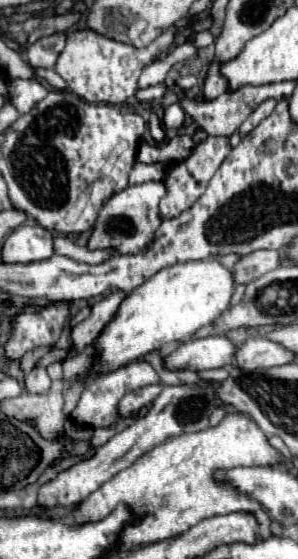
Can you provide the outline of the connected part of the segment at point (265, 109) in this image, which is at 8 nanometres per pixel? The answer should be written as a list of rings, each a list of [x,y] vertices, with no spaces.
[[[265,100],[263,104],[259,104],[259,108],[255,108],[255,112],[241,124],[241,128],[239,128],[241,138],[245,138],[245,136],[247,136],[263,118],[267,118],[267,116],[273,112],[275,104],[277,104],[277,100]]]

